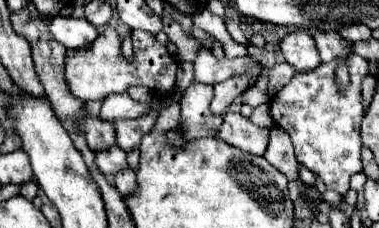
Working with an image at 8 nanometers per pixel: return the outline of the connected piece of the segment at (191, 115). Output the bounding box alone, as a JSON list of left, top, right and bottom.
[180,82,222,140]

